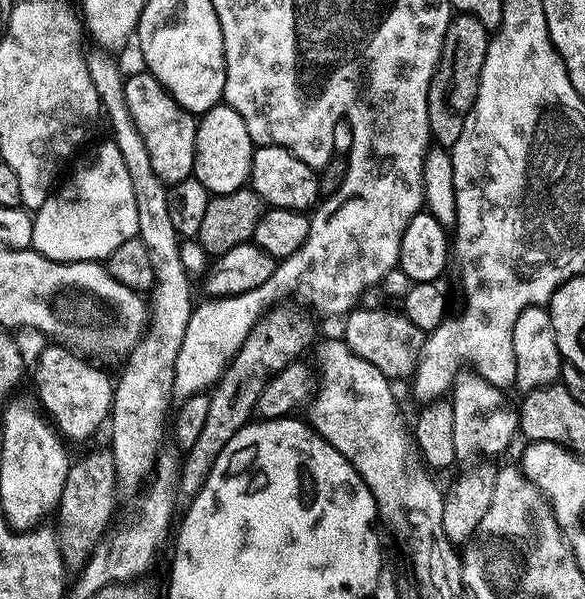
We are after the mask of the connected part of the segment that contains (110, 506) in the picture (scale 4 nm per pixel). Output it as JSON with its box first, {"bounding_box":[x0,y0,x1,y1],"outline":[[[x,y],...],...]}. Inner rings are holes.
{"bounding_box":[55,451,118,573],"outline":[[[95,451],[70,464],[67,481],[64,482],[63,493],[55,513],[57,544],[66,572],[79,573],[85,567],[93,548],[106,534],[105,529],[111,521],[115,509],[115,495],[118,493],[112,452]]]}

